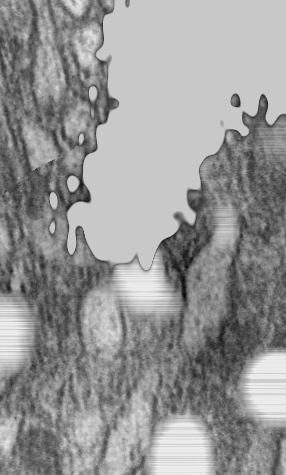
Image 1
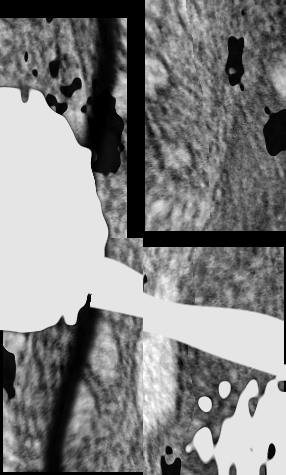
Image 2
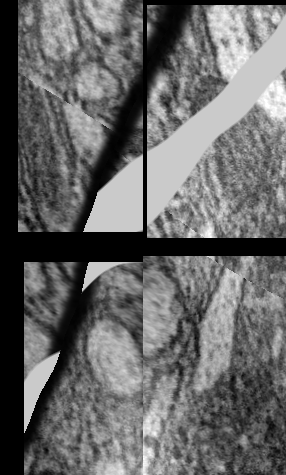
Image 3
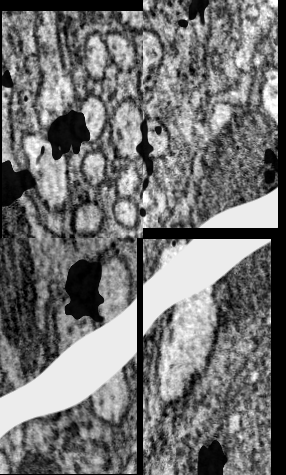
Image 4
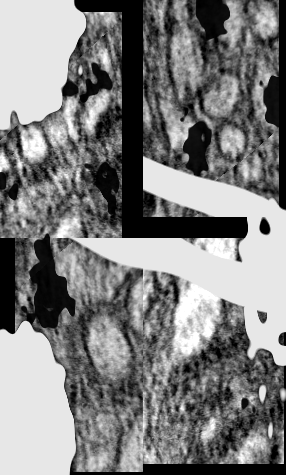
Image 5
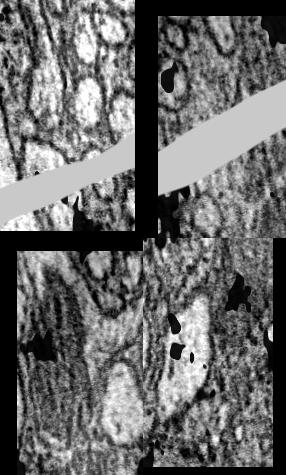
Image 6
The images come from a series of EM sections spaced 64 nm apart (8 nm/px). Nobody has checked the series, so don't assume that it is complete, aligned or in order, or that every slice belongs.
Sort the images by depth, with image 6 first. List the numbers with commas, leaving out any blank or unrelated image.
6, 2, 4, 5, 1, 3

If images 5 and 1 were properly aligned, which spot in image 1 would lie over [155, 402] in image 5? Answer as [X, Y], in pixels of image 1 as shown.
[160, 406]

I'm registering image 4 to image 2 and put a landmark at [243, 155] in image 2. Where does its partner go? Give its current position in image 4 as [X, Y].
[223, 179]

